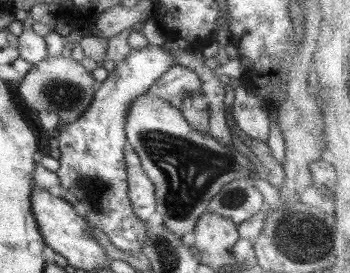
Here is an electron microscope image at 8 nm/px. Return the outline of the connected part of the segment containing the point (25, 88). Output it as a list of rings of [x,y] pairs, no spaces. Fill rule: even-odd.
[[[45,56],[43,60],[33,64],[26,75],[21,78],[17,92],[25,104],[34,112],[57,114],[58,120],[73,122],[78,119],[93,98],[96,81],[90,73],[71,57]]]

